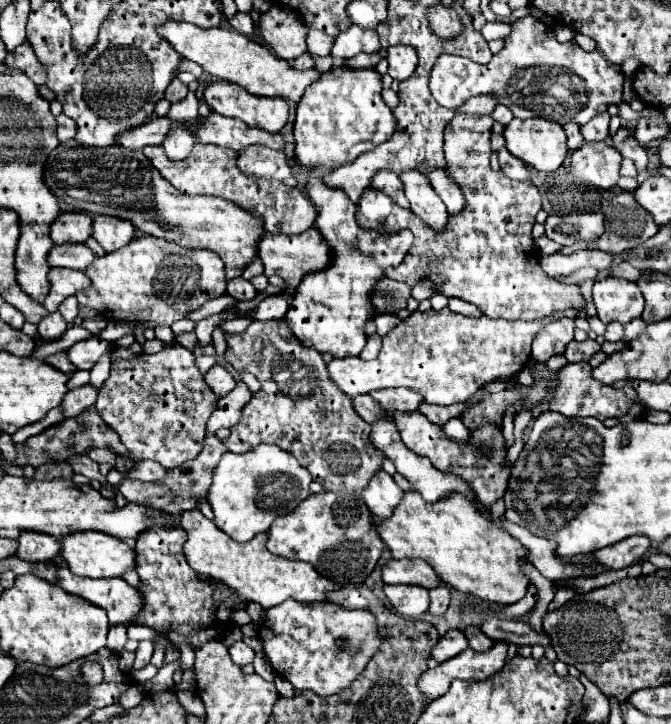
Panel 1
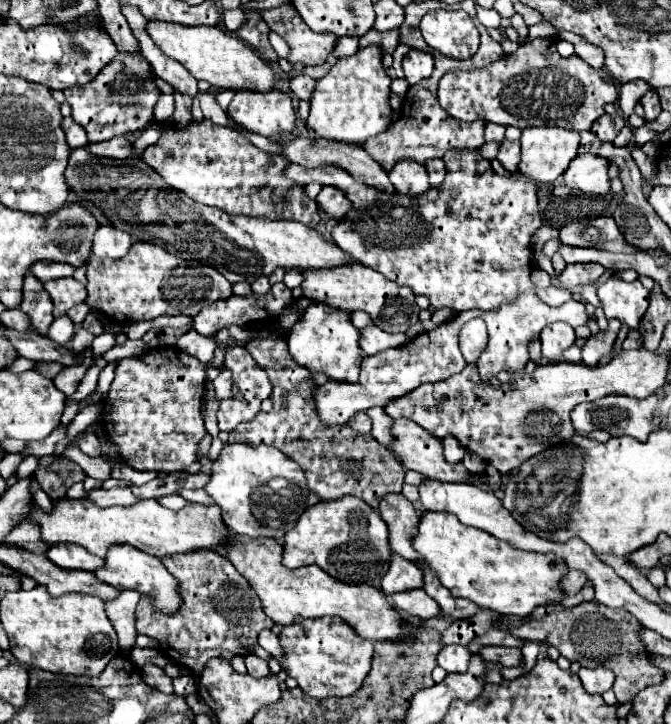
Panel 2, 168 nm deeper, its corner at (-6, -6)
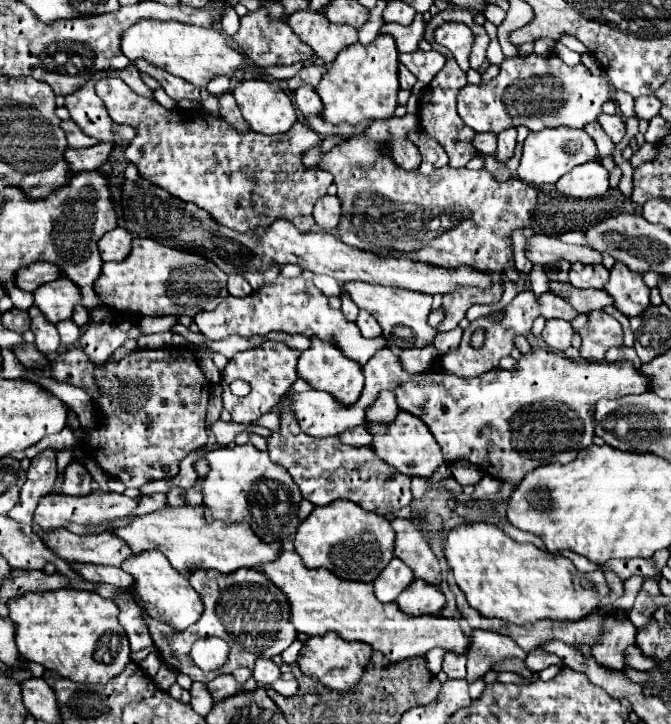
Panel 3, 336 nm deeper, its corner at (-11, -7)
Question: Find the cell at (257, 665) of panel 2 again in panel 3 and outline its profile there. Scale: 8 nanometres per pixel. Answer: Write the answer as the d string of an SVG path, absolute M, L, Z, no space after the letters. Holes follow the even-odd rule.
M260 657L260 659L256 661L254 679L256 679L258 685L270 685L270 683L274 683L274 681L280 679L280 677L282 677L280 667L278 667L274 661L264 659L264 657Z

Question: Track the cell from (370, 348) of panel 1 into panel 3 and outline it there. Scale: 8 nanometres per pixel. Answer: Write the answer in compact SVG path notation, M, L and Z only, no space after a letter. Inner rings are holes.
M364 309L360 311L356 323L358 323L358 327L360 327L364 337L378 337L378 335L382 335L382 329L380 329L378 321L368 311L364 311Z

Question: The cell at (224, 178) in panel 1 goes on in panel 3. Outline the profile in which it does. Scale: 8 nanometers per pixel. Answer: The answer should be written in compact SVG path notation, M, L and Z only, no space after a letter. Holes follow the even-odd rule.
M102 77L96 81L96 95L104 101L108 115L114 123L132 125L136 121L136 137L124 149L124 159L138 167L138 173L148 179L152 185L168 191L176 199L198 205L208 211L214 221L234 229L238 233L248 233L258 227L268 227L276 219L286 219L302 233L312 231L314 203L326 195L326 189L332 183L332 175L322 171L320 167L304 167L302 155L310 147L318 147L324 137L312 131L304 121L296 121L296 125L280 135L280 137L264 137L260 133L242 133L228 125L224 119L206 113L204 109L164 109L154 99L138 97L130 91L130 87L116 77Z

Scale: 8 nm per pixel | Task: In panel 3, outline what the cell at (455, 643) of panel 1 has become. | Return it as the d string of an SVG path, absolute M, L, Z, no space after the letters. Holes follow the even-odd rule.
M446 653L444 663L442 663L442 671L448 675L448 679L464 679L466 677L466 657Z

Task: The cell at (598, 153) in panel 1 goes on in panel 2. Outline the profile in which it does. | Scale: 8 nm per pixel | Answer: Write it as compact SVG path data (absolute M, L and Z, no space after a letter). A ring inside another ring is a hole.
M579 154L565 170L565 184L587 196L601 196L611 190L609 160L595 154Z

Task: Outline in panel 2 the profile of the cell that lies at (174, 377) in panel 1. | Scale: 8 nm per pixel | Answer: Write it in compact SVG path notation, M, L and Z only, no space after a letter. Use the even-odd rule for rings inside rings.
M229 340L227 348L217 347L211 364L199 362L195 356L181 352L177 348L159 348L151 350L137 358L119 360L115 368L115 380L111 390L105 398L103 420L107 430L115 430L115 436L109 440L117 446L117 454L135 470L155 470L155 472L181 472L193 462L197 462L197 448L203 436L207 434L201 406L203 406L203 392L205 392L205 376L211 367L219 368L224 365L227 350L233 348L237 342Z

